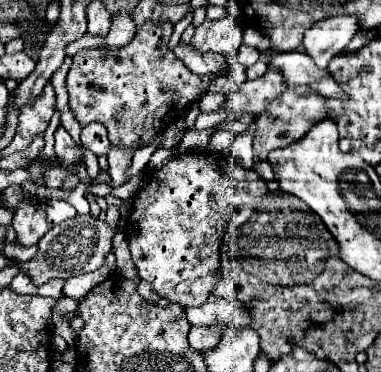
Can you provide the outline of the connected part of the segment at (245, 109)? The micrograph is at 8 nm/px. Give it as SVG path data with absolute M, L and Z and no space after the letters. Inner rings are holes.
M269 70L265 76L253 80L253 82L245 82L241 86L239 92L235 92L233 96L229 96L225 100L225 108L239 112L239 114L257 114L265 108L265 104L269 100L273 100L279 92L283 92L283 78L273 70Z

